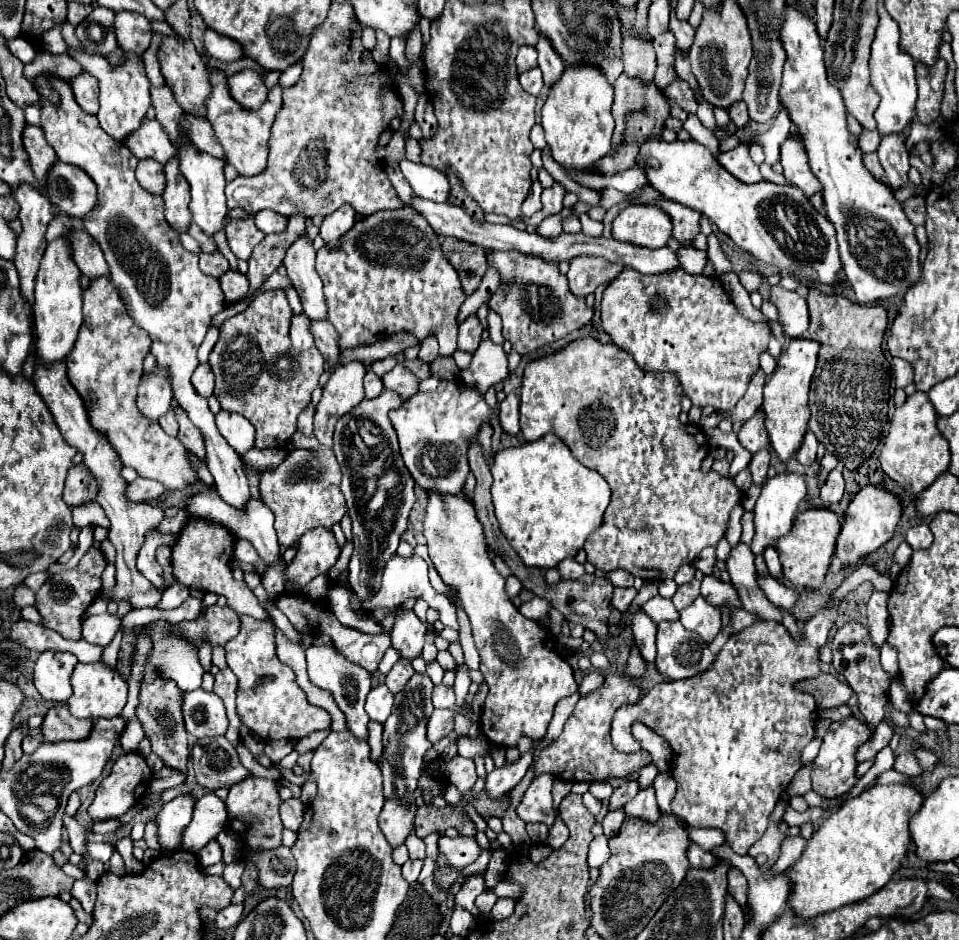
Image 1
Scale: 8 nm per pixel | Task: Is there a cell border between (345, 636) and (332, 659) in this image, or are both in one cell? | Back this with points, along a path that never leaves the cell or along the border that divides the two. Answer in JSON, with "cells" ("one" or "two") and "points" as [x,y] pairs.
{"cells":"two","points":[[334,646],[351,663],[355,663],[355,665],[366,669],[372,674]]}

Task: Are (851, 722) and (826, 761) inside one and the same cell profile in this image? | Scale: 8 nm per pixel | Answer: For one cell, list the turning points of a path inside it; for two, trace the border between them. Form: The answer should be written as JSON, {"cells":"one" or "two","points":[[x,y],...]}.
{"cells":"one","points":[[835,746]]}

